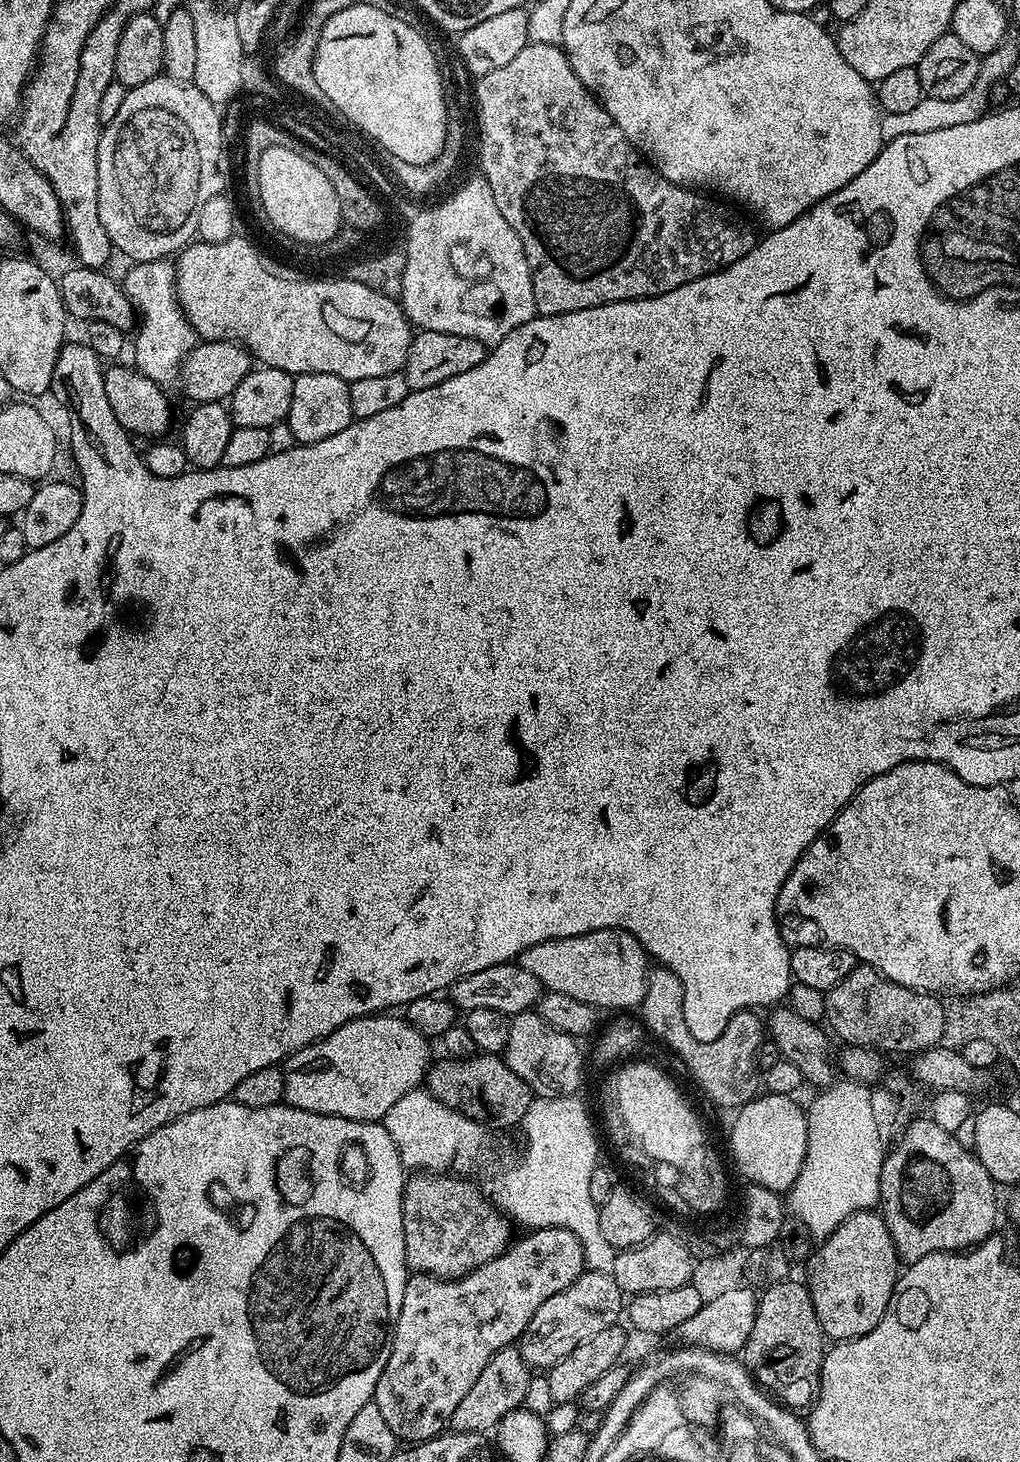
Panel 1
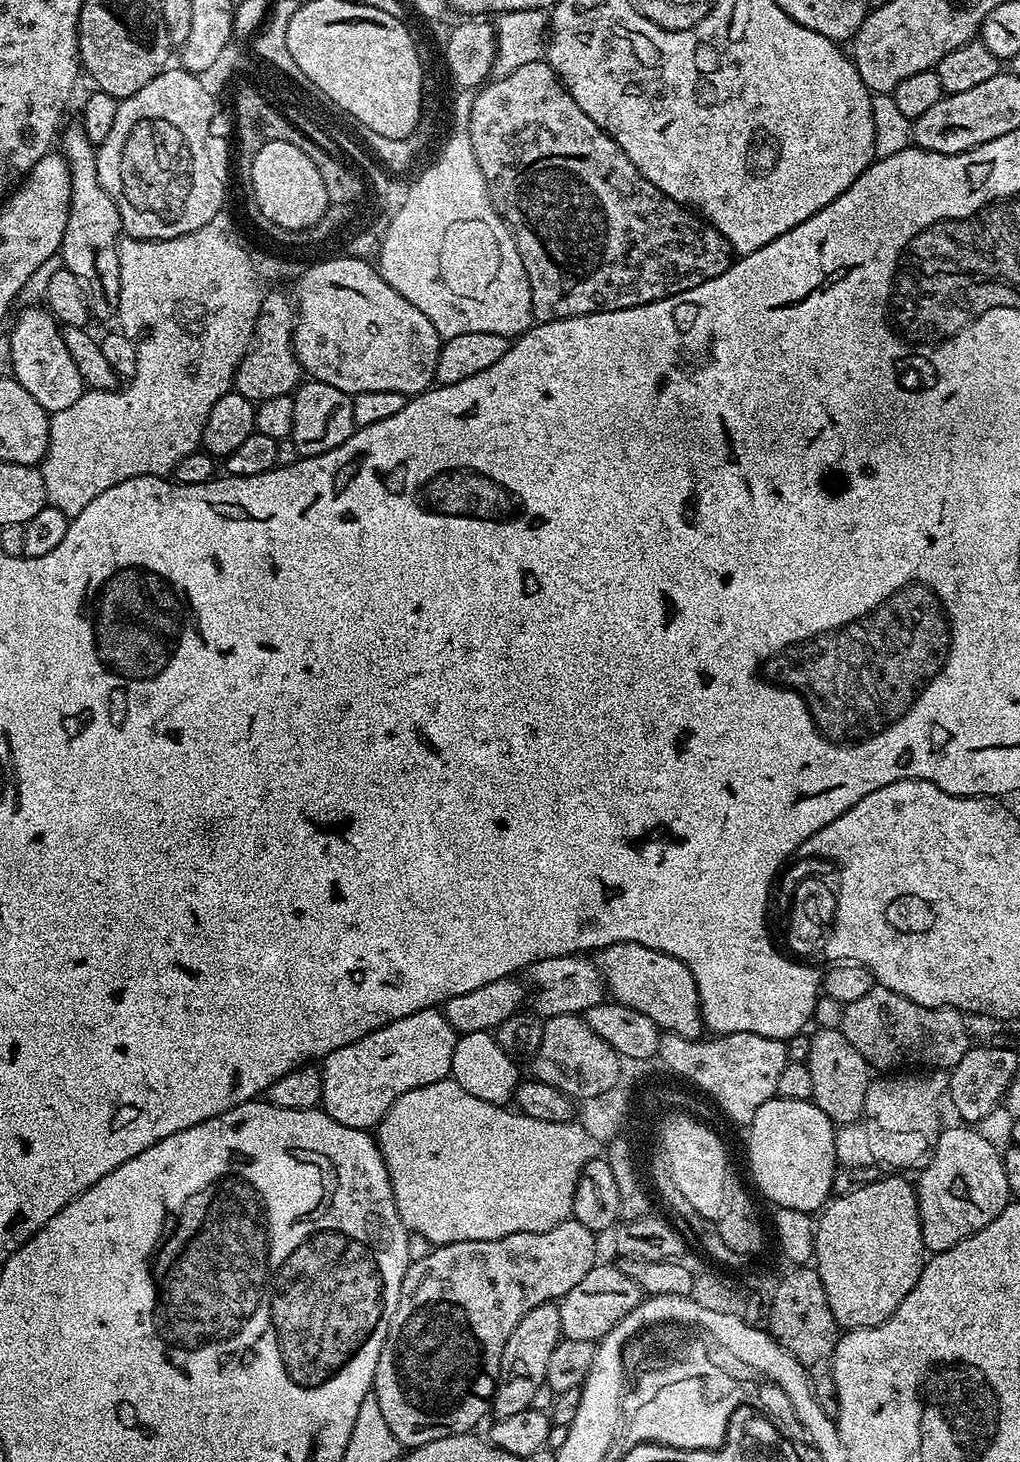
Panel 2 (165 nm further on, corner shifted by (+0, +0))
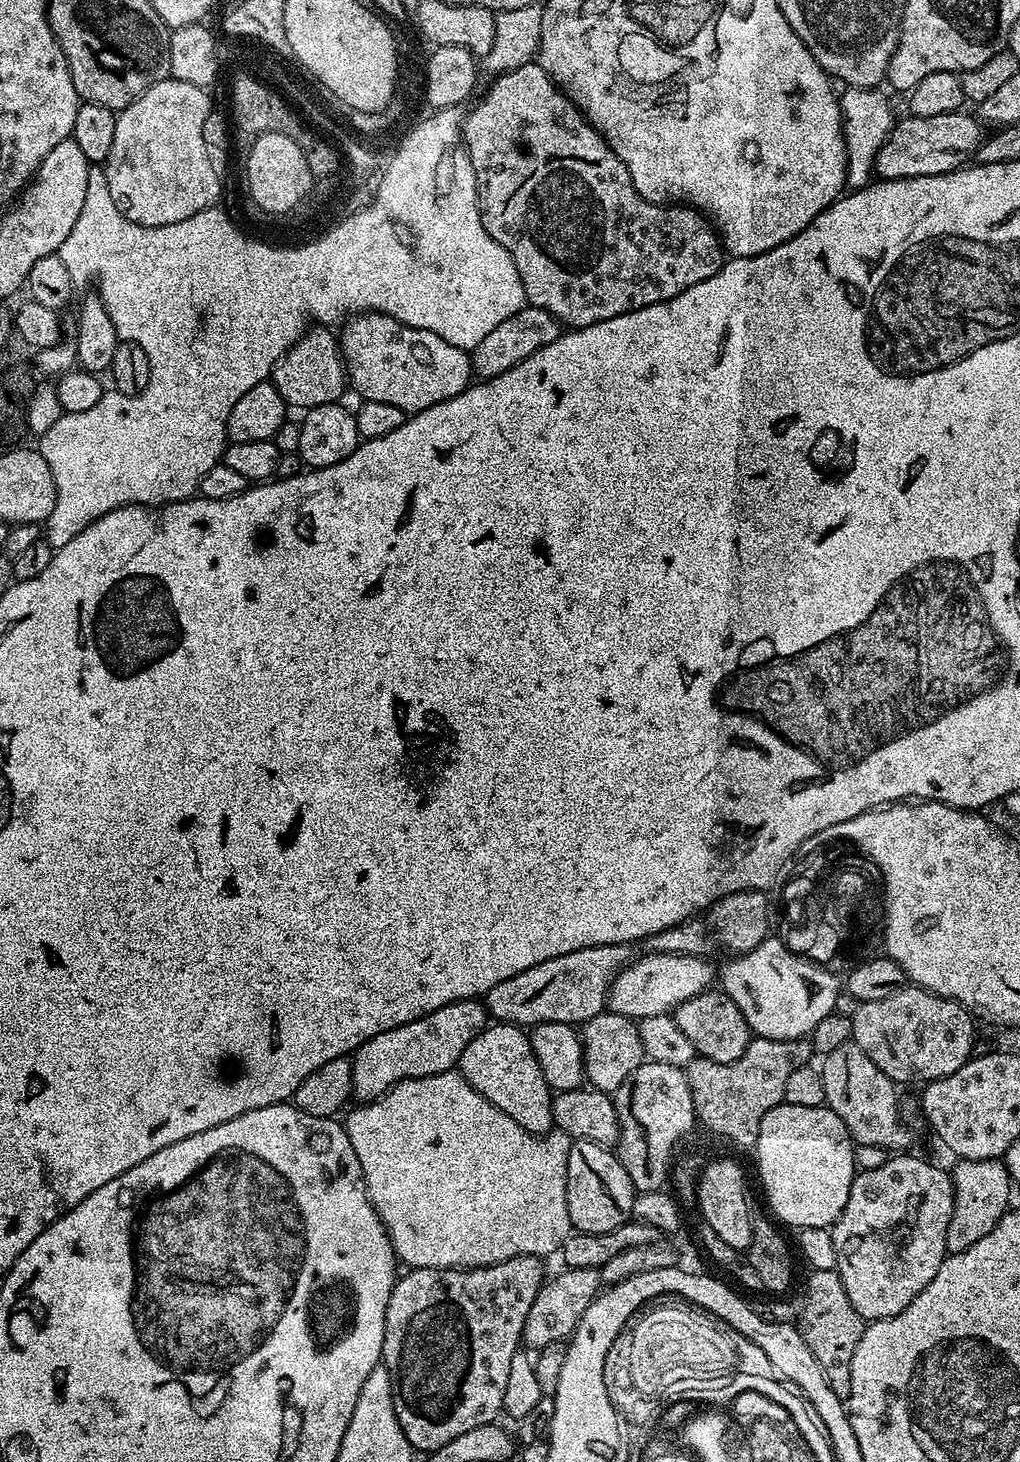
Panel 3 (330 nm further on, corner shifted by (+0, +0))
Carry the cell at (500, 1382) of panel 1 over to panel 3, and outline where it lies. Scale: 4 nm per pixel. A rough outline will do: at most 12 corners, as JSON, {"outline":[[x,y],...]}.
{"outline":[[597,1268],[549,1277],[523,1324],[539,1350],[569,1339],[598,1296]]}

